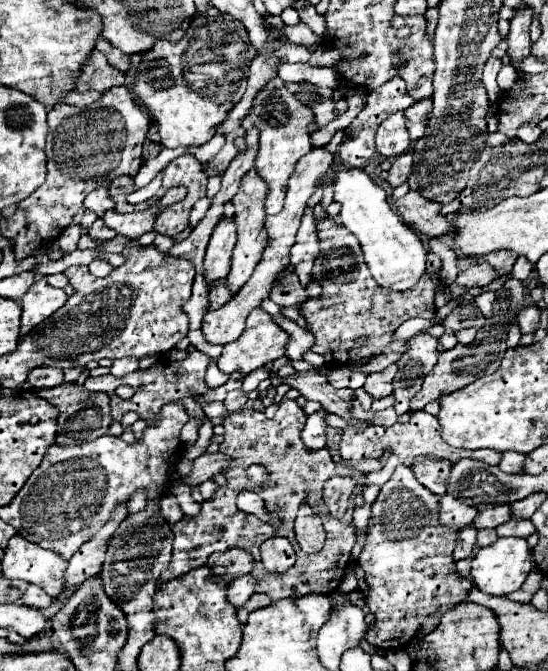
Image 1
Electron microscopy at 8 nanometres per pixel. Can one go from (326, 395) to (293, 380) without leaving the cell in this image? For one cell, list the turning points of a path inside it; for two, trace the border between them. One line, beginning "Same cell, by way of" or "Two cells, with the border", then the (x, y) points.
Same cell, by way of (309, 391)

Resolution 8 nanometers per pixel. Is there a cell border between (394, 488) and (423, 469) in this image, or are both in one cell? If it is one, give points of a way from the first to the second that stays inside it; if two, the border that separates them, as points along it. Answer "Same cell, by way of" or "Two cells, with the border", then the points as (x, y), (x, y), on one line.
Two cells, with the border (412, 469), (412, 472), (414, 473), (416, 480), (418, 480), (418, 482), (420, 482), (422, 486), (428, 488), (430, 492), (439, 495), (440, 498)

